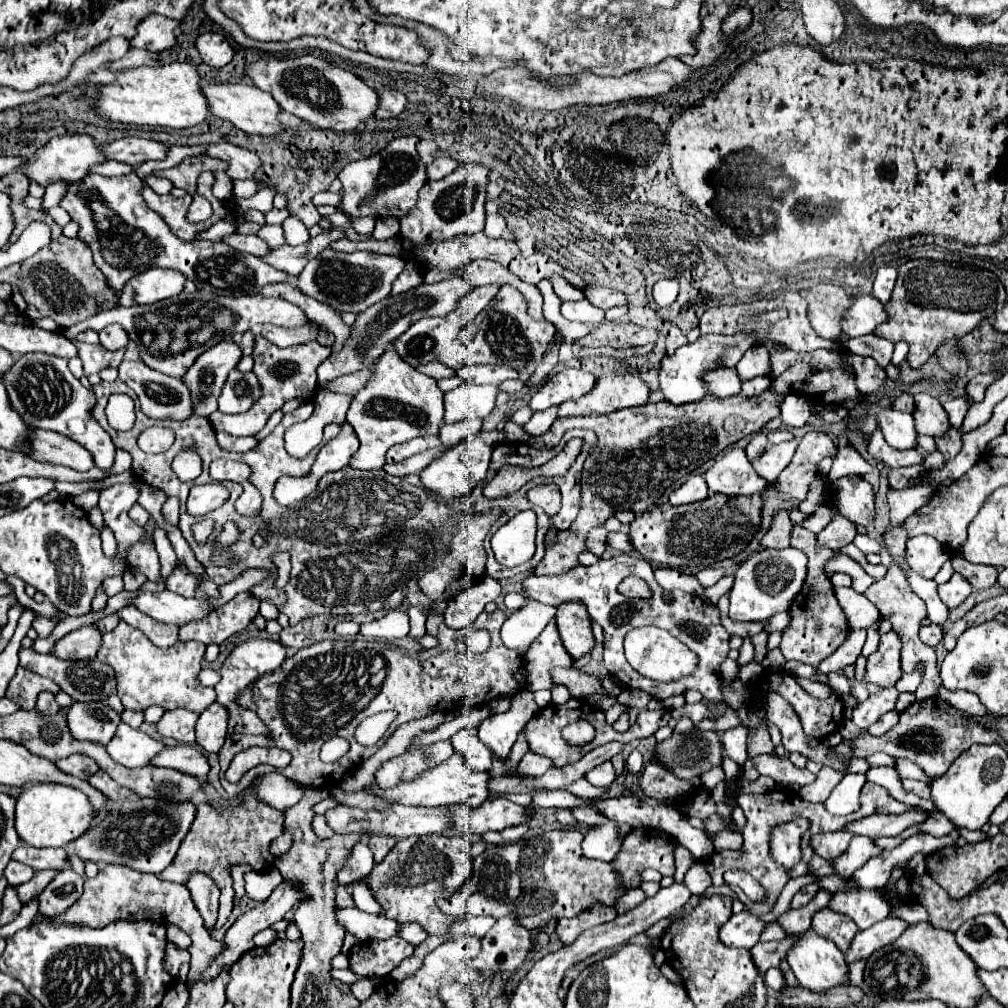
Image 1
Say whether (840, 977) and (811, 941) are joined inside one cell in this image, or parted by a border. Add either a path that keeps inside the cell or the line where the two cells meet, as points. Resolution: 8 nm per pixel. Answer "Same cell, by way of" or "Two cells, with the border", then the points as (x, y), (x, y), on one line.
Same cell, by way of (812, 959)

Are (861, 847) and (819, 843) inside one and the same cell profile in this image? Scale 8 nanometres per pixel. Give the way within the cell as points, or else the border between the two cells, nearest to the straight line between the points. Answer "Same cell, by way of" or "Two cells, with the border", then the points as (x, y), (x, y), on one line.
Two cells, with the border (831, 860), (835, 859), (838, 855), (844, 853), (844, 851), (848, 848), (850, 841), (855, 836)

